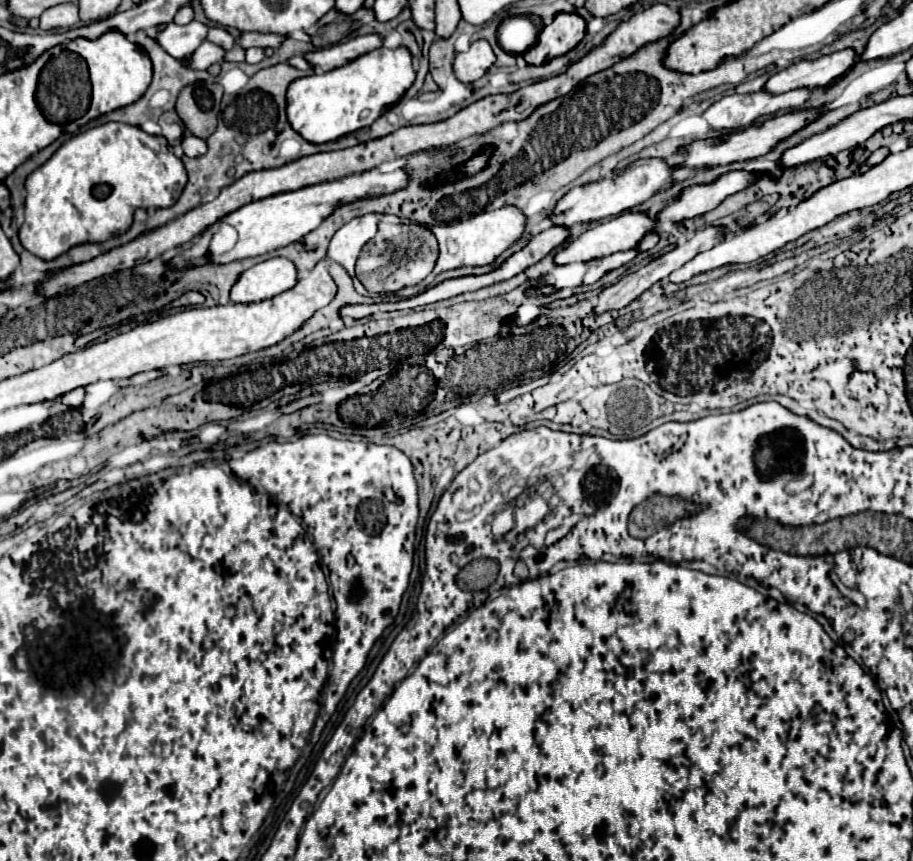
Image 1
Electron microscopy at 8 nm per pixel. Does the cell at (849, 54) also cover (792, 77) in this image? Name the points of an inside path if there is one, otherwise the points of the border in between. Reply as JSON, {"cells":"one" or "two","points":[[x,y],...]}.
{"cells":"one","points":[[822,76]]}

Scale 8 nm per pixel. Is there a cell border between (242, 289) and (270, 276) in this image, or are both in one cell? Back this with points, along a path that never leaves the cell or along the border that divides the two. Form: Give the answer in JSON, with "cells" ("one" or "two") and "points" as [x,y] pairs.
{"cells":"one","points":[[255,279]]}

